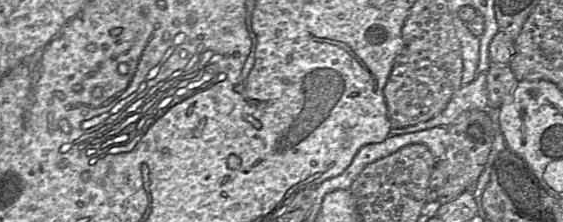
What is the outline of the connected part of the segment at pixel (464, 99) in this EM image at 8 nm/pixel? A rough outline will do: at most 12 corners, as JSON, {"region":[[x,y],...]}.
{"region":[[486,74],[462,85],[428,121],[392,128],[405,135],[449,126],[467,111],[488,110]]}

